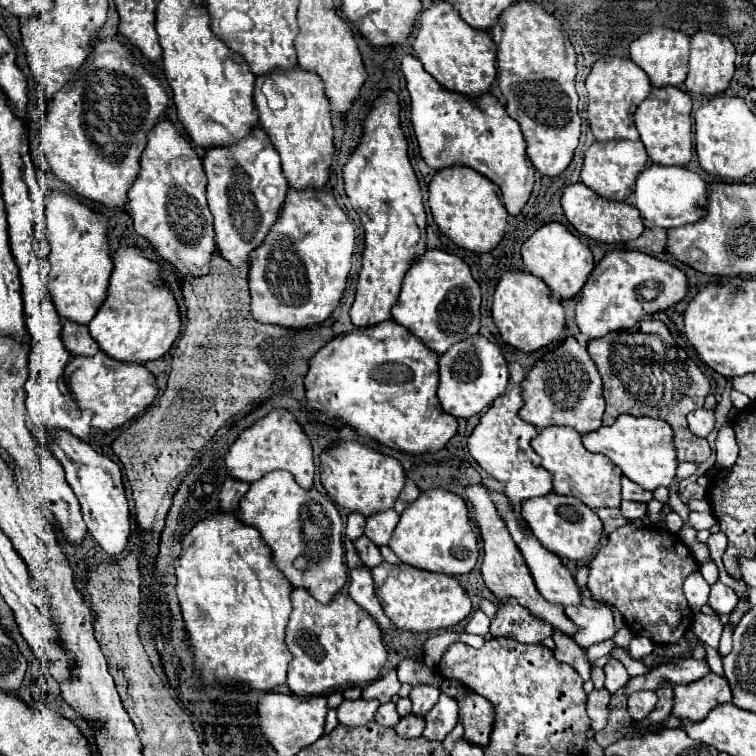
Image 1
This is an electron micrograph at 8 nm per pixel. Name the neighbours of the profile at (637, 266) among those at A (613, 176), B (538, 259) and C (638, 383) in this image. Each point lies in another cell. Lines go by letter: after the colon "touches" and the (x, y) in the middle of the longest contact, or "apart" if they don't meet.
A: apart
B: touches (586, 281)
C: touches (621, 329)

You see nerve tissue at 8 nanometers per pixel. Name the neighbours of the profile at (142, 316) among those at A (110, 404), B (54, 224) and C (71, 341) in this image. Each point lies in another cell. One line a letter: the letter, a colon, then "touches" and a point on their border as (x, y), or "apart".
A: touches (120, 361)
B: touches (106, 293)
C: touches (92, 337)

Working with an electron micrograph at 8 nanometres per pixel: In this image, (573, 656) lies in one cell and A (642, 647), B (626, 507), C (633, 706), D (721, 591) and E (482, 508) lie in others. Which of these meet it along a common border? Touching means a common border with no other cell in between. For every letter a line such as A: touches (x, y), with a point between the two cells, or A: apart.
A: apart
B: apart
C: apart
D: apart
E: touches (563, 633)

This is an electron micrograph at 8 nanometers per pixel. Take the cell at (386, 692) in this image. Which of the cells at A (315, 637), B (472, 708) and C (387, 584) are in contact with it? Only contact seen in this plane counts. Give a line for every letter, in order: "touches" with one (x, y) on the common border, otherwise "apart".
A: touches (370, 681)
B: apart
C: apart

